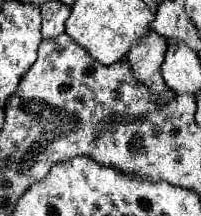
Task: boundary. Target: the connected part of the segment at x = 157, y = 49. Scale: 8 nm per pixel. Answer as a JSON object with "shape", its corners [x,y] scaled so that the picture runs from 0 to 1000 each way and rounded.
{"shape":[[[731,144],[731,181],[692,181],[692,199],[672,199],[672,218],[652,218],[652,236],[632,245],[672,356],[721,384],[791,449],[791,468],[831,468],[861,449],[791,329],[821,227],[831,199],[811,199],[811,181],[771,162],[771,144]]]}

